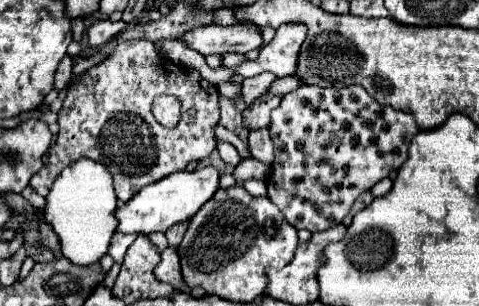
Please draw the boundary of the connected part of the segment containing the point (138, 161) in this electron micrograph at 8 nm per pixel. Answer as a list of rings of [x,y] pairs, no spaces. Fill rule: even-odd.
[[[129,40],[117,44],[105,62],[75,76],[59,110],[59,134],[49,152],[49,162],[31,178],[29,186],[37,194],[47,196],[57,174],[85,156],[109,162],[117,198],[129,202],[143,186],[207,158],[217,146],[213,128],[219,124],[219,90],[199,70],[171,72],[165,62],[169,60],[153,48],[151,40]],[[157,94],[181,98],[183,118],[173,130],[165,130],[151,114],[151,96]]]

